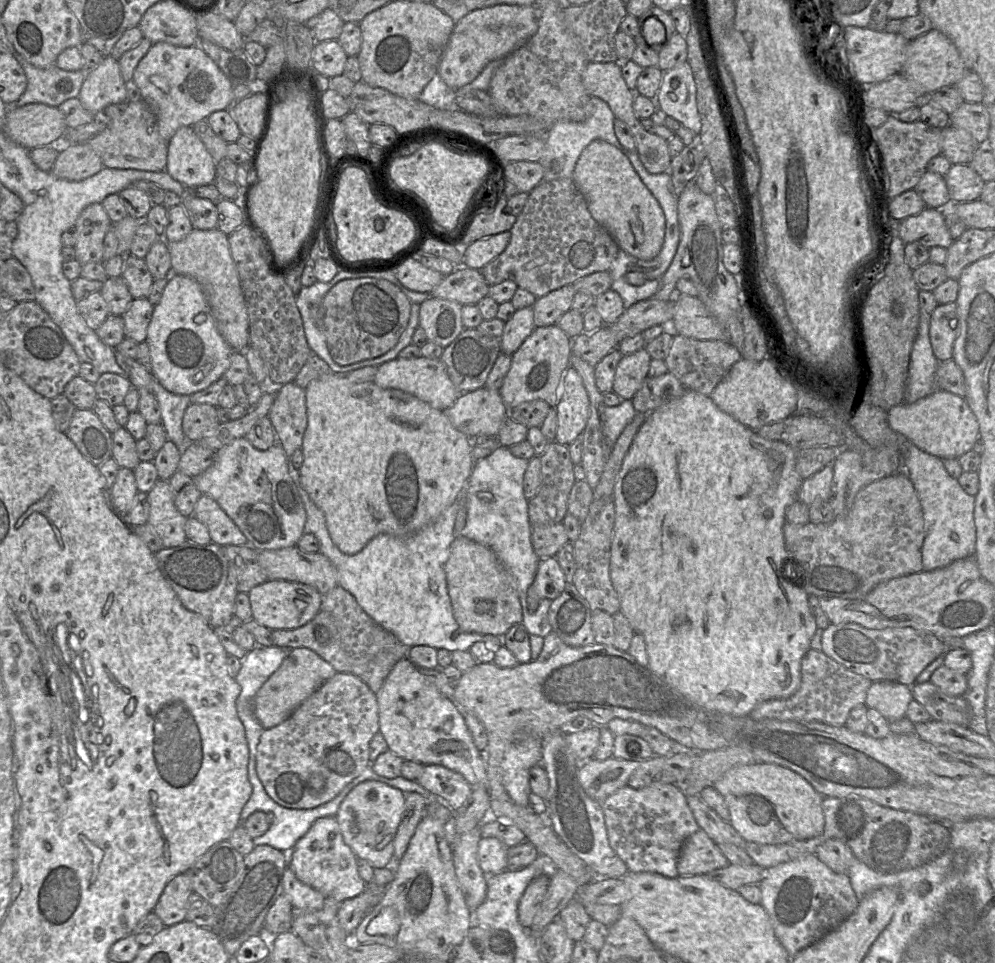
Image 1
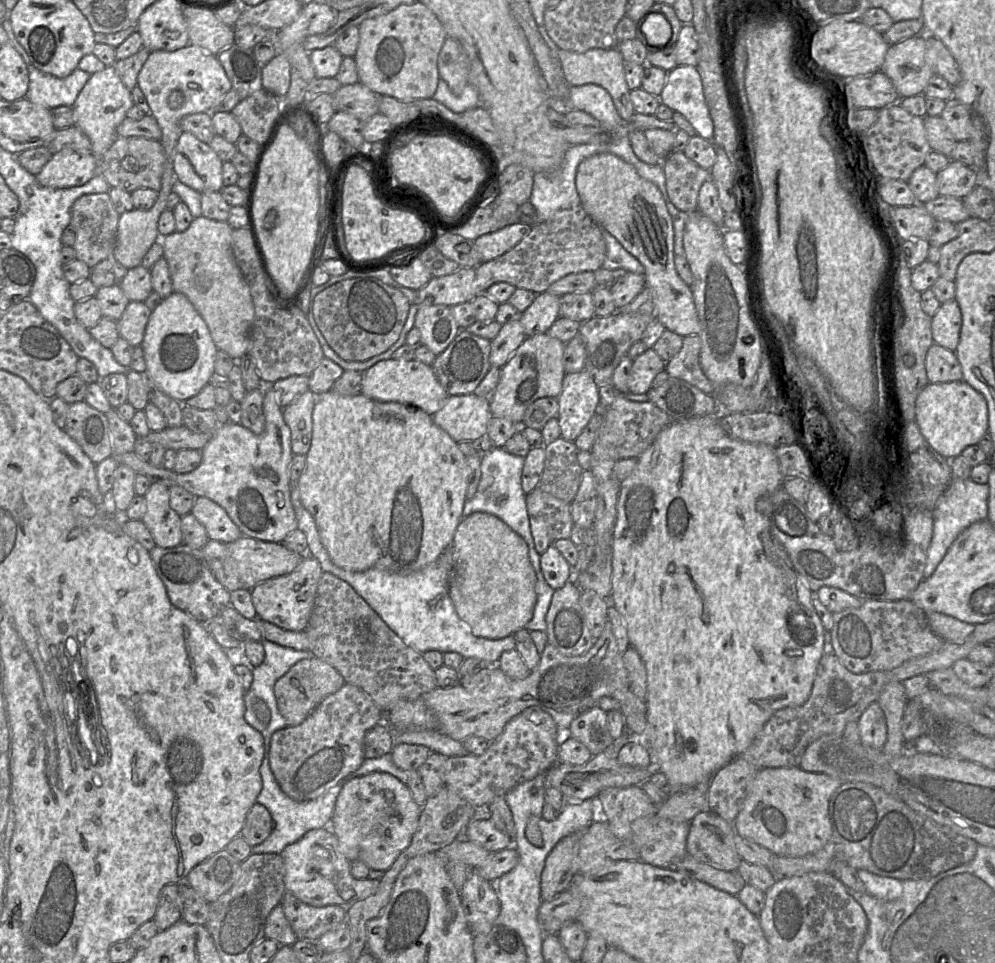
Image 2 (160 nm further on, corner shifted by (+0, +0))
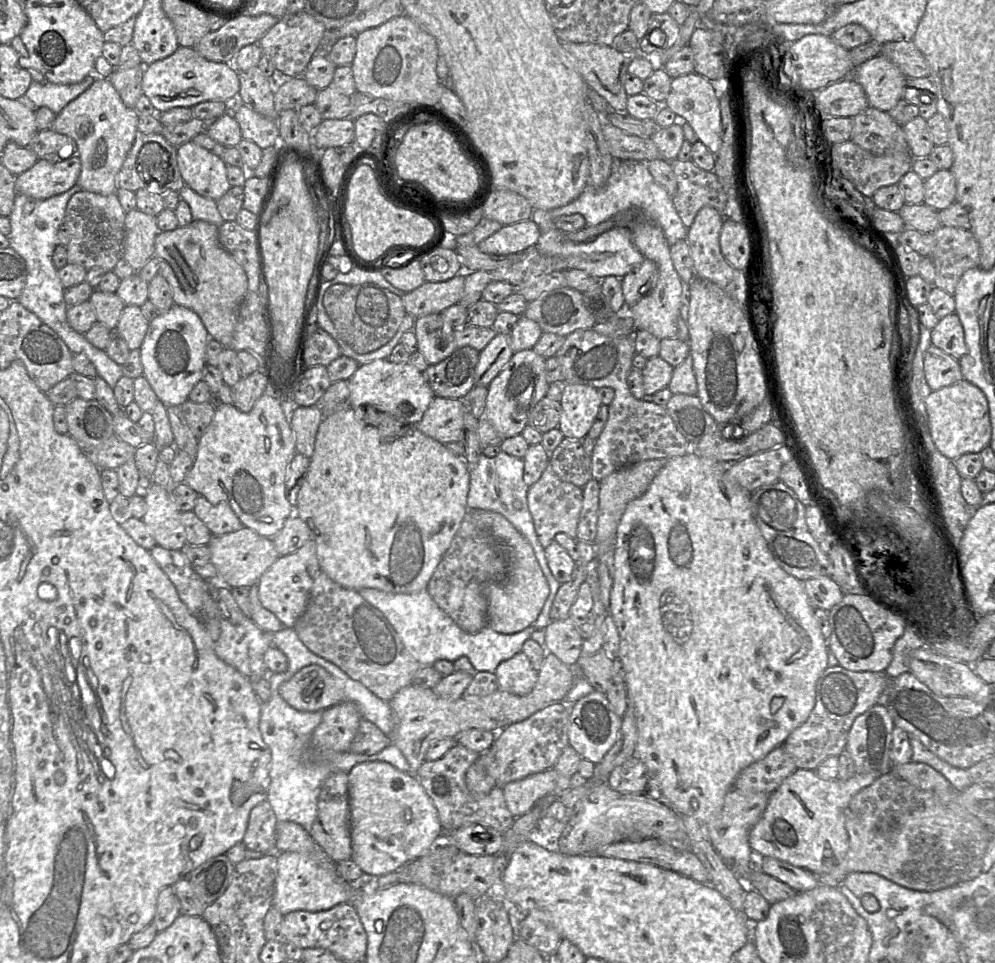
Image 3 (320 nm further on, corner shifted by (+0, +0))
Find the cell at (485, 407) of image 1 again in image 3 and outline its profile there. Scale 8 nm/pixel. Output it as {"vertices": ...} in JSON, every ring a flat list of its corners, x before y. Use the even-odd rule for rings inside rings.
{"vertices":[[435,396,416,426,422,433,442,444,460,442,465,410,462,399]]}

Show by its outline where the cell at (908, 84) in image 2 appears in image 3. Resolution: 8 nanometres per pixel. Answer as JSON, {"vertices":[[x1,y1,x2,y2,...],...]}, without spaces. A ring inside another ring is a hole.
{"vertices":[[881,54,865,61,851,76,863,87,870,107,888,112,903,98,907,77]]}

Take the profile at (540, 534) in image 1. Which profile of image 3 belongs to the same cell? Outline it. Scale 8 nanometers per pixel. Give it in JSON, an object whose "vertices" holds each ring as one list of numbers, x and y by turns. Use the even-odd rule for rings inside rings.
{"vertices":[[550,463,540,479,528,489,527,502,538,540,545,549,555,535,565,533,577,538,577,527,582,508,583,488,564,482,556,475]]}

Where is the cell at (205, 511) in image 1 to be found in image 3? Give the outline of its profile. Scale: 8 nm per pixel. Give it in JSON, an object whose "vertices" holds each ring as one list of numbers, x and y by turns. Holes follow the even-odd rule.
{"vertices":[[199,495,193,512,206,524,213,536,235,532,244,527,233,509,225,502,213,504]]}

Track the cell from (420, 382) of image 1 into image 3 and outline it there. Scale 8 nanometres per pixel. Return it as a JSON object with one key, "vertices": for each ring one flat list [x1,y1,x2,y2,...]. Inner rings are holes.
{"vertices":[[377,359,360,365,347,381,351,407,373,406,402,424,417,424,435,397,422,372,411,363]]}

